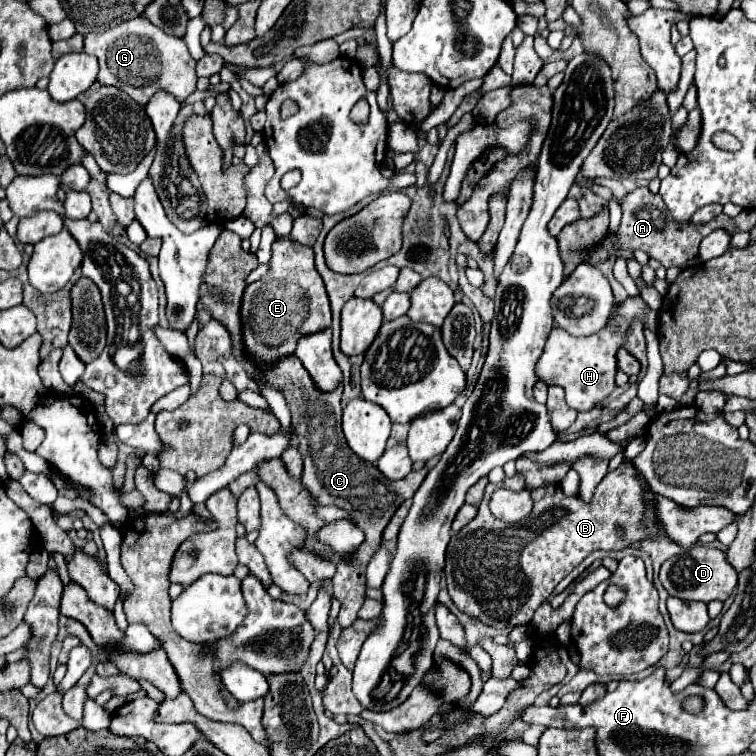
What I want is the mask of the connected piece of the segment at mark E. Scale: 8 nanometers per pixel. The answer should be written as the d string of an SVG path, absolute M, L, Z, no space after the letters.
M276 239L268 273L252 285L246 285L240 305L242 319L242 345L244 355L260 369L266 371L276 361L294 355L296 341L304 335L318 333L332 325L330 303L322 277L314 269L312 247L288 239Z

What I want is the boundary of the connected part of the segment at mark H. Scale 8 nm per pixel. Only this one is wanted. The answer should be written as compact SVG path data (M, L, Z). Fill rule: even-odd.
M640 297L626 299L626 303L618 309L618 315L612 317L608 327L594 335L574 337L574 335L566 333L564 329L554 327L546 341L546 349L536 365L536 375L546 385L562 385L566 391L566 403L570 407L574 407L576 411L592 409L596 403L604 401L616 389L616 385L614 385L616 351L622 347L624 331L632 319L646 321L652 331L658 329L658 313L652 311ZM614 323L616 323L616 327L614 327Z

